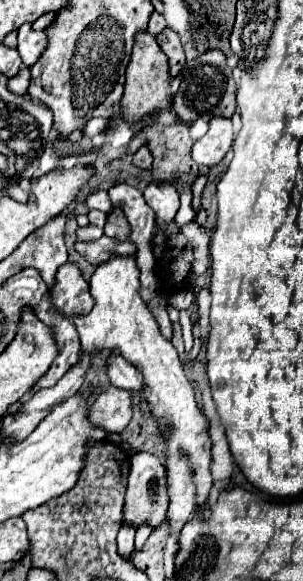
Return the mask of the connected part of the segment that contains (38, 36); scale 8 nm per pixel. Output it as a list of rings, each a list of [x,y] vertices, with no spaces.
[[[23,23],[19,27],[19,47],[17,47],[17,51],[19,51],[19,55],[21,55],[21,59],[27,67],[31,67],[31,63],[39,61],[39,55],[43,55],[45,47],[47,47],[45,31],[35,31],[27,23]]]

